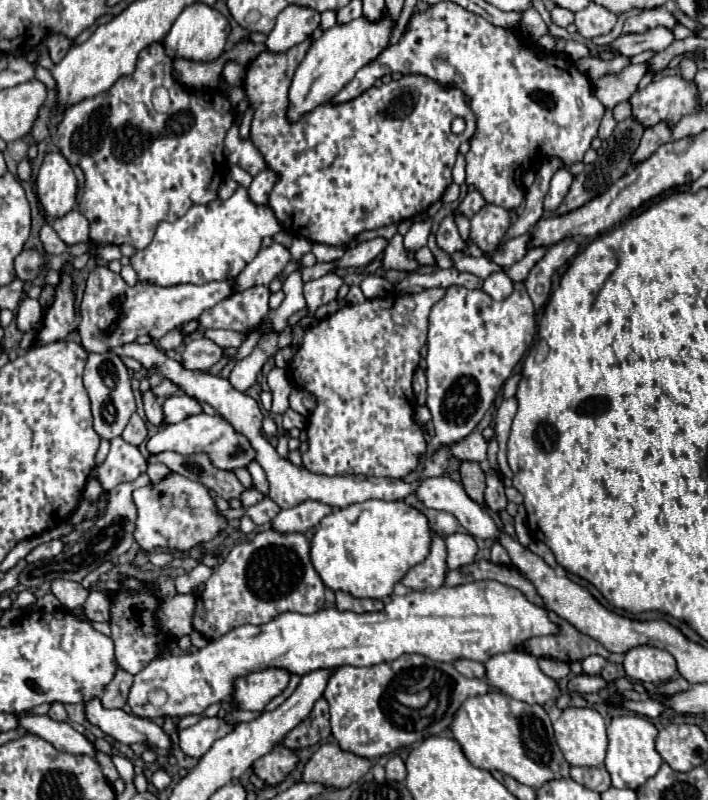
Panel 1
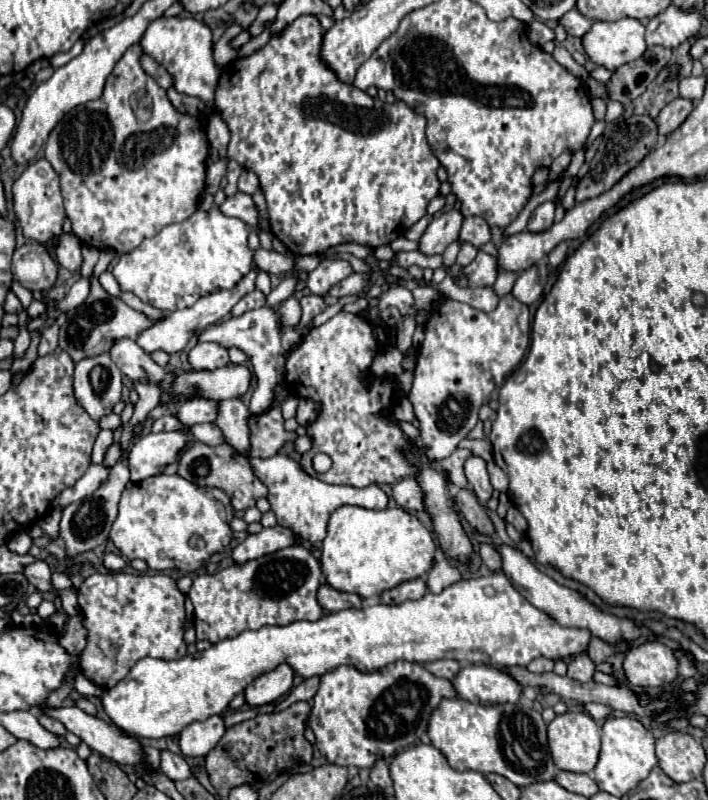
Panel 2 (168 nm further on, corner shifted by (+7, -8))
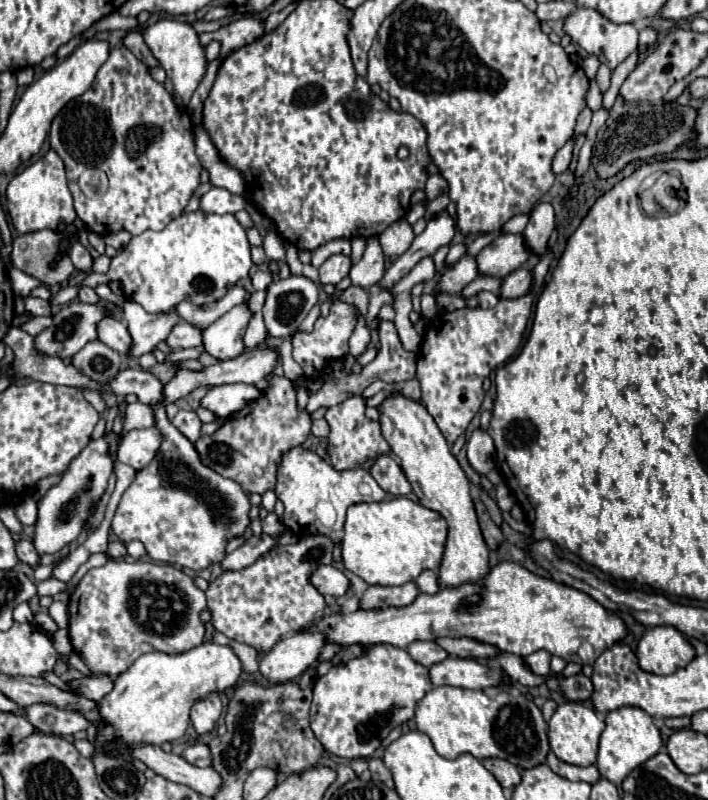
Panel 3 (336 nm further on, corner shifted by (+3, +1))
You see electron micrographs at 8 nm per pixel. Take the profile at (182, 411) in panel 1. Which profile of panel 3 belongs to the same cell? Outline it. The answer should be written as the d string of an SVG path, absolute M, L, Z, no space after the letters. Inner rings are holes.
M219 385L207 391L207 395L201 399L201 407L227 419L247 403L255 401L259 395L261 393L253 385Z

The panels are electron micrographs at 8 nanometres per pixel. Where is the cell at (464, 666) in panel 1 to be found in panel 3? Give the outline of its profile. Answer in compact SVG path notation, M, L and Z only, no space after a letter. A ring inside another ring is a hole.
M415 641L415 643L411 643L407 647L407 651L411 653L411 657L417 663L421 663L425 667L441 663L441 661L445 661L449 657L447 651L443 647L439 647L437 643L433 643L433 641Z

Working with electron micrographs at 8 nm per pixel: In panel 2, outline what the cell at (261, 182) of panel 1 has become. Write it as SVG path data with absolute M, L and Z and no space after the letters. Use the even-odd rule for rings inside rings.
M237 192L235 196L231 198L225 198L225 202L221 206L217 206L223 214L227 216L233 216L233 218L239 218L243 220L245 224L249 224L251 228L259 230L257 226L257 210L255 210L255 204L253 204L253 198L249 194L243 194L243 192Z

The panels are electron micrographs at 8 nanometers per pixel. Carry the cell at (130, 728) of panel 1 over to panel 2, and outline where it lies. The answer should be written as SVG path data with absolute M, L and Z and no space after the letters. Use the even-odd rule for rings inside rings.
M169 750L161 752L161 772L171 780L187 780L191 776L191 768L183 756L177 756Z

